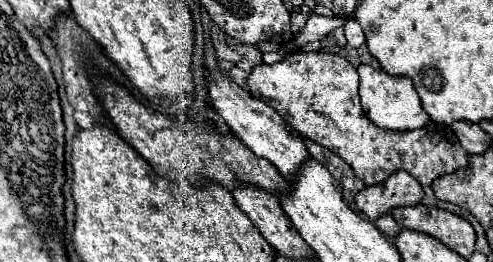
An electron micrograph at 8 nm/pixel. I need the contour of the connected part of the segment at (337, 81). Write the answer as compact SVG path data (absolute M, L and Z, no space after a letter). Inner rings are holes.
M298 50L290 56L286 56L282 62L254 66L246 82L248 82L250 94L254 98L264 100L276 112L280 112L280 116L284 120L288 120L288 124L292 124L302 136L306 136L306 138L318 142L320 146L332 150L334 154L338 154L354 170L354 174L360 180L364 180L368 186L384 182L396 170L408 170L422 186L430 186L436 178L440 178L444 174L452 174L452 172L456 172L460 168L466 168L470 164L470 160L468 160L470 154L460 146L456 134L452 132L452 128L448 124L430 122L430 128L424 126L420 130L408 130L408 132L400 132L400 130L392 132L392 130L376 128L368 120L368 116L364 114L364 110L360 106L358 72L340 54Z

